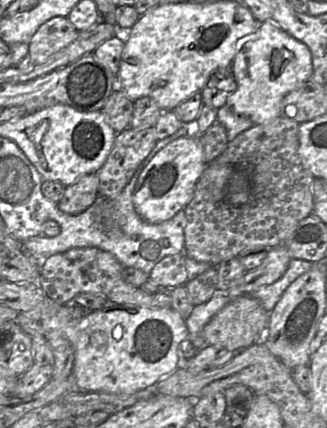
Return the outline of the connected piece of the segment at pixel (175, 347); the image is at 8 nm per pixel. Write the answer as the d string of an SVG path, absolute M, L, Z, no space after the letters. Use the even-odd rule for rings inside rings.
M125 304L102 310L87 311L81 321L65 333L75 348L72 375L81 391L131 395L156 384L176 369L185 368L180 345L189 339L185 319L172 308L148 308Z

